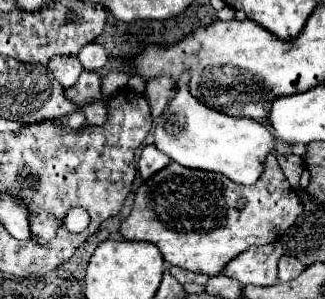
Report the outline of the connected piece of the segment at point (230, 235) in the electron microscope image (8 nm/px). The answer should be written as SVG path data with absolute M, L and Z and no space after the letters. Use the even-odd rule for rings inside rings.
M273 153L267 157L261 179L249 187L231 183L223 179L223 175L169 163L163 171L139 185L133 211L121 223L121 235L129 241L149 241L157 245L169 265L213 277L249 247L277 241L301 213L303 201L289 185ZM239 199L247 201L243 211L235 209Z

